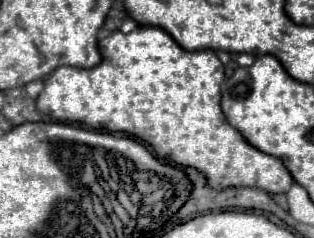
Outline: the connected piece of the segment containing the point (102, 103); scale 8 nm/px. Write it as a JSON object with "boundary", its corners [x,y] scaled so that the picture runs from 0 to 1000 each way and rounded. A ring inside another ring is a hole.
{"boundary":[[[446,113],[420,139],[363,130],[318,164],[325,265],[299,290],[185,282],[140,357],[115,450],[178,508],[268,517],[287,542],[338,559],[414,559],[471,601],[522,676],[618,702],[662,744],[669,786],[815,786],[854,811],[911,811],[936,752],[885,660],[803,618],[758,542],[745,542],[701,458],[701,357],[713,340],[713,273],[682,214],[592,214],[522,122]]]}

